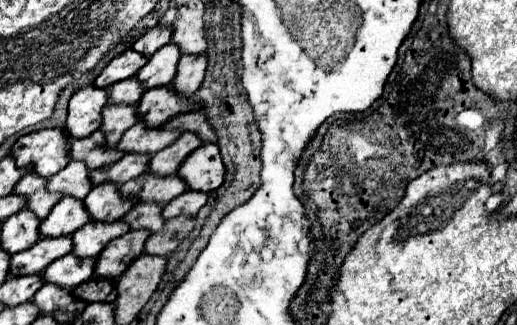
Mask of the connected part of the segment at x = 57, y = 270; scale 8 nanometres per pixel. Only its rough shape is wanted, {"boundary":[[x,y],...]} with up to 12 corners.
{"boundary":[[64,255],[42,277],[62,289],[92,277],[94,259]]}

